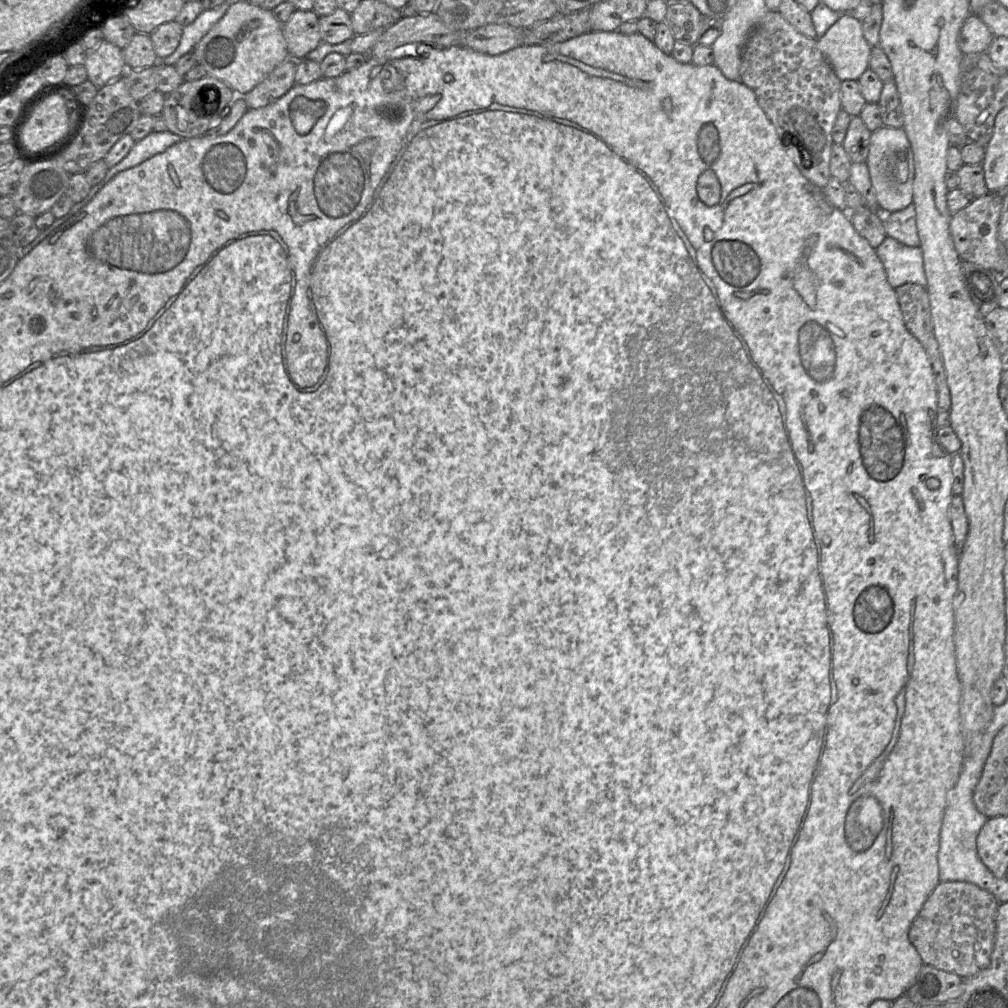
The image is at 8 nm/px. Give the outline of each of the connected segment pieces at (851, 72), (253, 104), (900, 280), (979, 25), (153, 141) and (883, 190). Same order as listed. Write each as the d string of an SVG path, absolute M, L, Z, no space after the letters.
M842 13L839 19L820 38L816 38L820 51L825 55L836 76L841 80L858 80L869 67L872 46L862 31L862 22L848 13Z
M287 59L251 91L242 96L248 109L265 107L281 98L295 85L297 60Z
M886 236L875 251L892 288L896 289L906 283L918 284L926 288L927 280L920 246L909 247Z
M970 13L964 21L958 36L958 45L963 54L987 52L995 35L983 20Z
M165 130L163 132L151 132L144 138L135 141L128 154L113 167L108 168L104 179L91 187L87 197L80 201L82 208L119 172L135 167L152 156L164 152L182 138Z
M883 125L873 131L865 162L876 193L878 210L882 213L891 213L902 210L913 202L914 158L911 144L903 128Z

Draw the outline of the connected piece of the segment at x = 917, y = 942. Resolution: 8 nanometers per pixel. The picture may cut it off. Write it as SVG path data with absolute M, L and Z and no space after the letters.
M940 881L912 922L909 940L924 965L970 978L990 965L999 904L990 892L975 884Z

